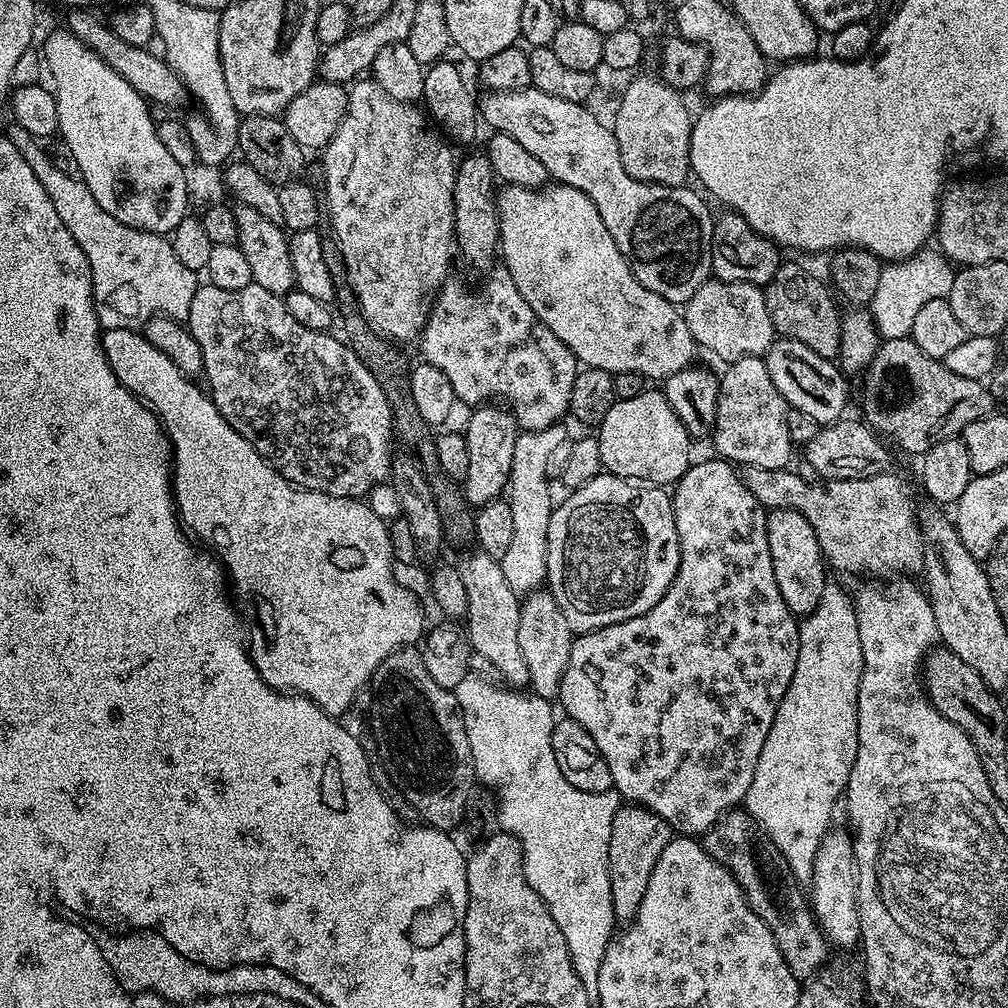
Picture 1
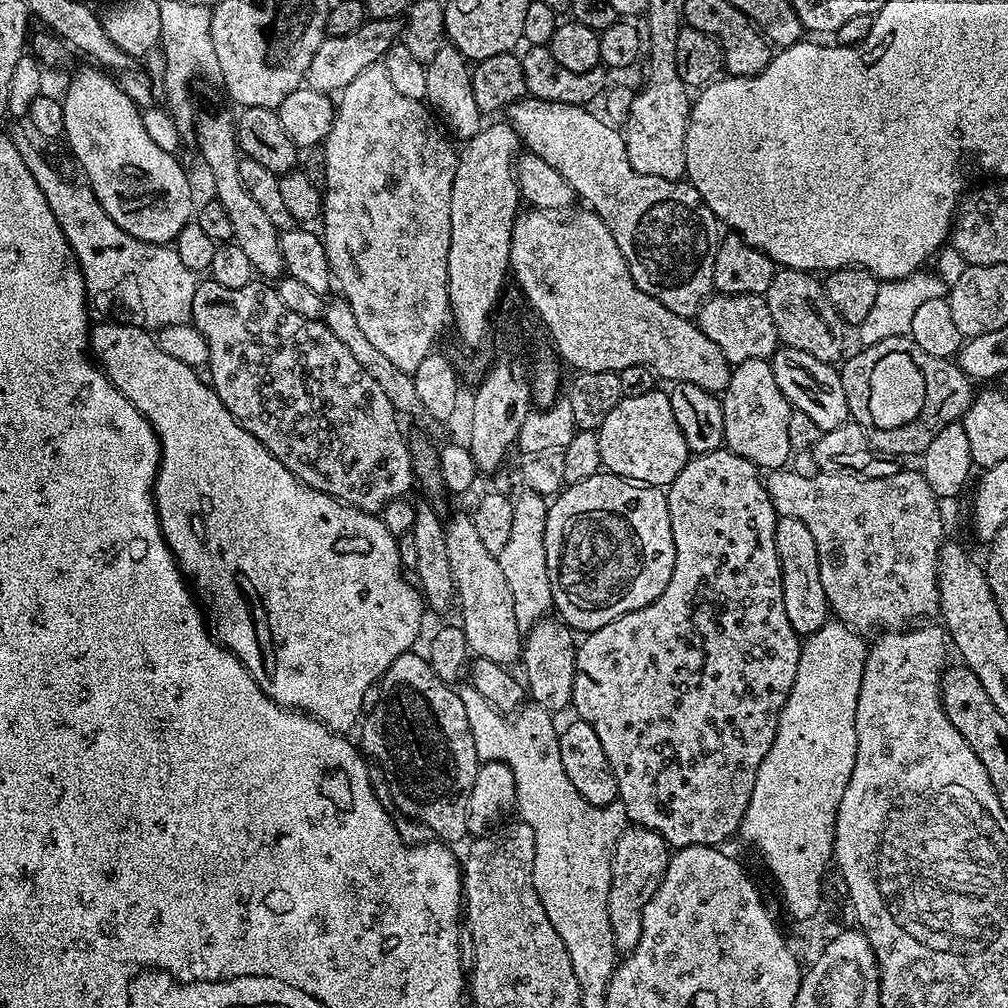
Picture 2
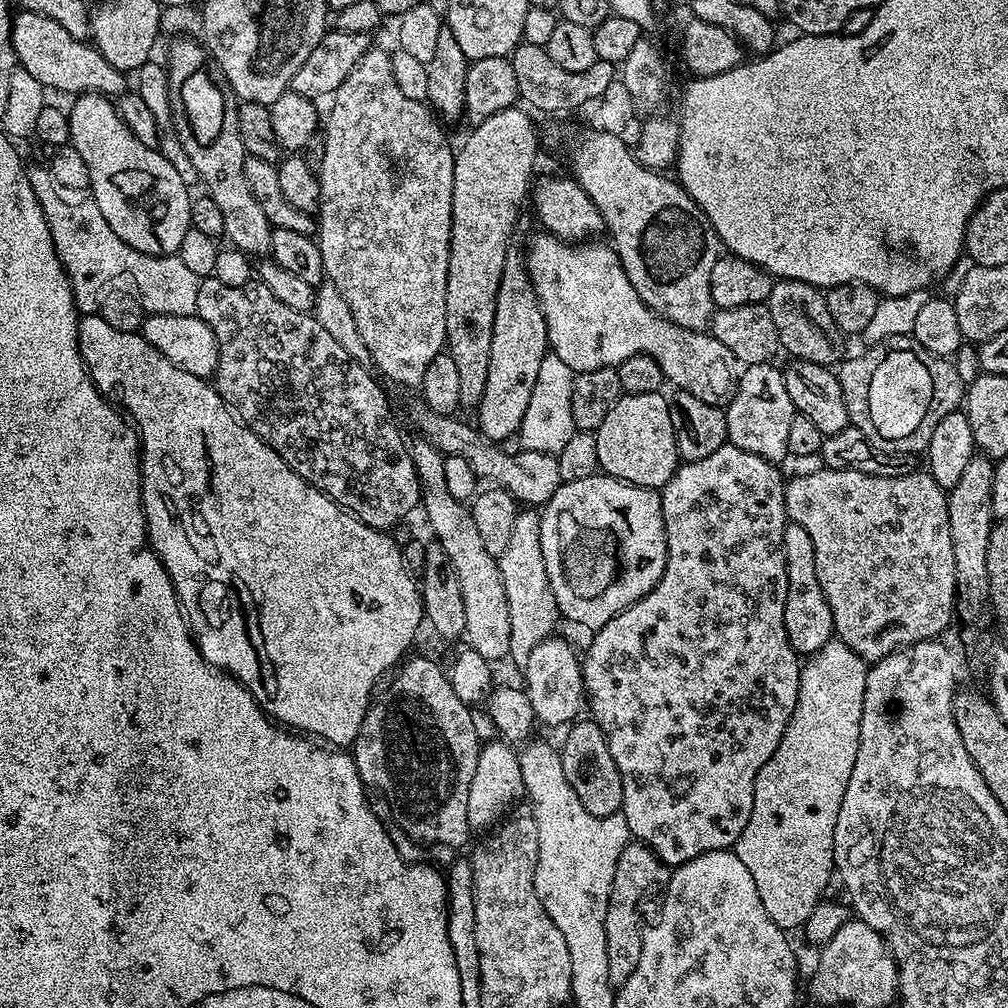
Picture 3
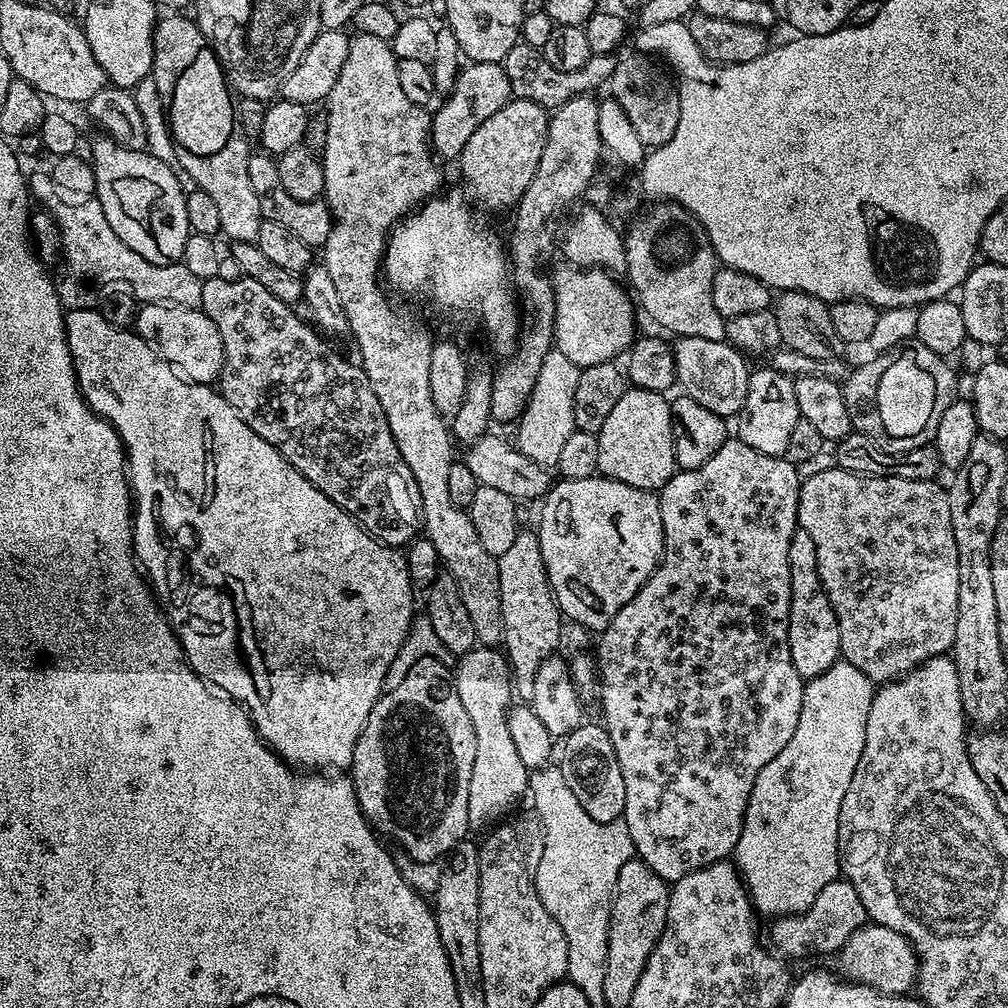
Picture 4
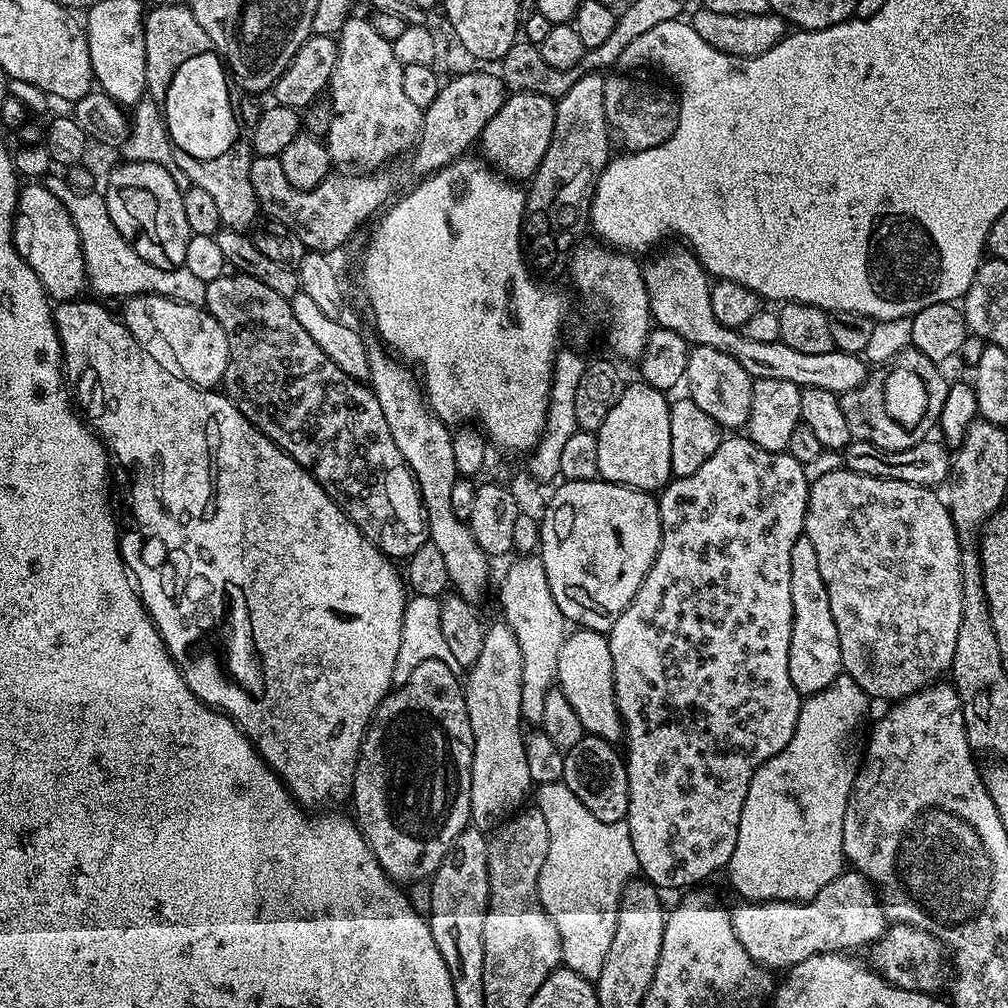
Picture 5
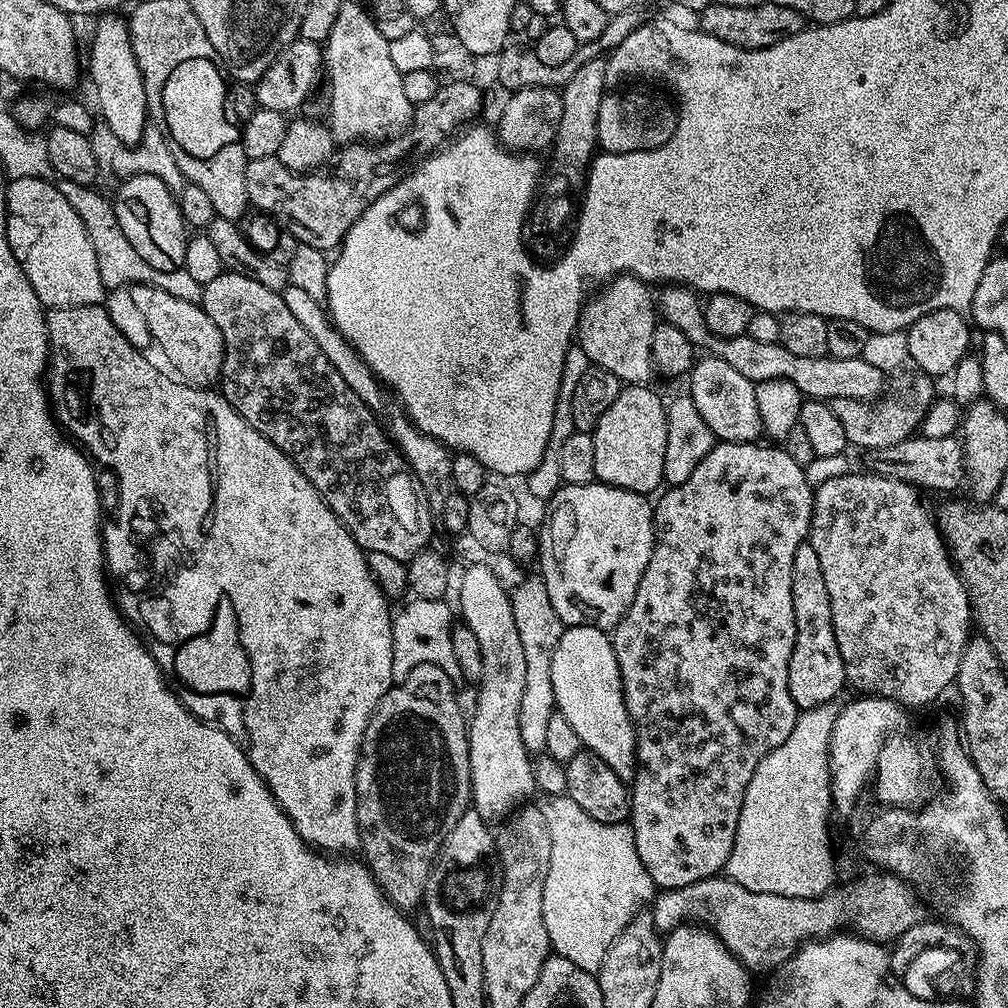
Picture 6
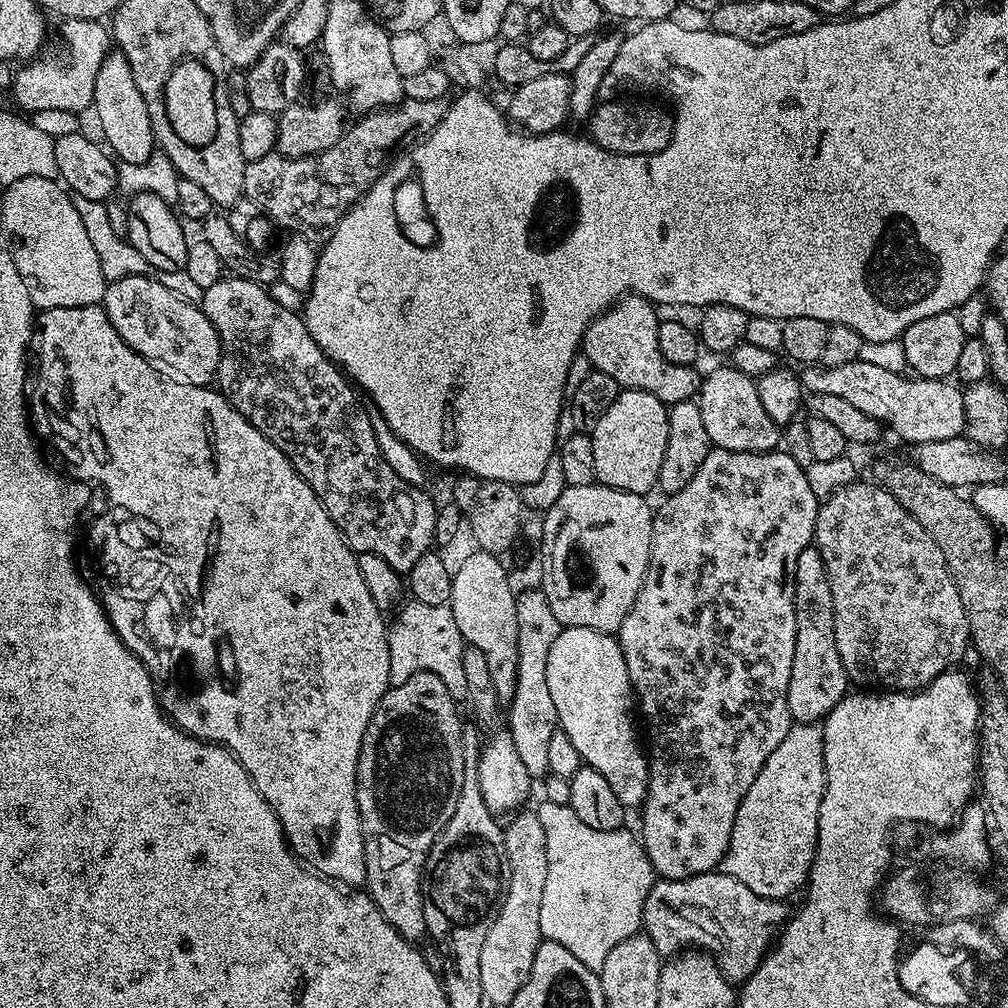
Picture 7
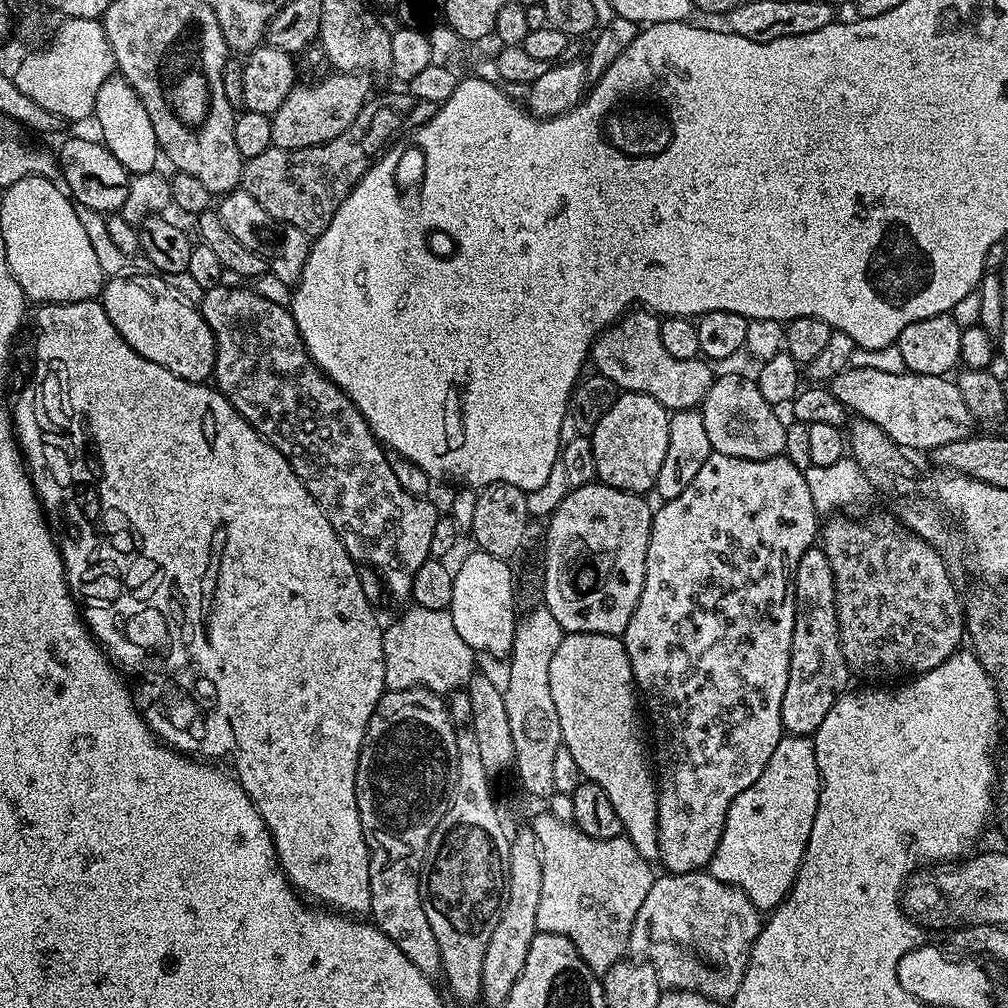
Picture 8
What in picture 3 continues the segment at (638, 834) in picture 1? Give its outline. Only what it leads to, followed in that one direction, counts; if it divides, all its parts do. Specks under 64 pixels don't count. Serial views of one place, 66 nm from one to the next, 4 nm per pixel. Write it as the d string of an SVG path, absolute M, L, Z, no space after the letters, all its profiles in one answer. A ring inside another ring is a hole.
M630 842L618 856L618 866L614 866L612 893L606 906L606 958L610 958L608 981L614 986L624 984L638 958L642 958L642 942L646 931L644 924L644 904L659 901L668 886L669 865L663 864L650 848L639 842Z

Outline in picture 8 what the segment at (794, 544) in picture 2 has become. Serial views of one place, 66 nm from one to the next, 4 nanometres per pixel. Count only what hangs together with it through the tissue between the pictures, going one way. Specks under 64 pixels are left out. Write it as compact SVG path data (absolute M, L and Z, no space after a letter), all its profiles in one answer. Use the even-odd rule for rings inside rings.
M810 547L806 554L802 554L802 558L798 558L798 570L794 574L794 594L796 617L790 646L790 670L786 678L786 694L782 694L782 726L789 736L811 737L818 730L818 726L822 726L822 718L830 714L830 706L834 706L837 698L844 695L849 687L848 680L850 681L848 663L840 645L834 570L830 570L830 558L826 558L823 547Z

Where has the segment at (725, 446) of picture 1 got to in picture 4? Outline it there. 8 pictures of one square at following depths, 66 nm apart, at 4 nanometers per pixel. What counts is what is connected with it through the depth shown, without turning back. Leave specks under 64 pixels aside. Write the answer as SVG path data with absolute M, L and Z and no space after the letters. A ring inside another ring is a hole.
M764 366L748 373L748 393L743 412L739 413L740 432L738 439L746 442L746 446L754 446L754 450L762 450L762 454L784 456L786 445L790 442L790 433L794 431L794 422L802 419L798 410L798 398L794 394L794 380L791 376L783 376L771 366Z

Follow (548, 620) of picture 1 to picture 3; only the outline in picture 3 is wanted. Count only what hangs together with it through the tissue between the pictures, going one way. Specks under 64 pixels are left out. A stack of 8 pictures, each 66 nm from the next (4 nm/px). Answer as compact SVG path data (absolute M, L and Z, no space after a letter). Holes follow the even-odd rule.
M553 634L548 639L538 642L538 646L530 652L530 658L522 666L522 672L524 672L524 682L522 684L530 698L530 704L533 706L536 719L541 725L542 723L549 724L552 728L558 727L559 724L564 724L563 726L571 725L581 715L582 705L586 700L581 657L578 652L576 656L575 650L566 641L559 640L558 637L559 635Z

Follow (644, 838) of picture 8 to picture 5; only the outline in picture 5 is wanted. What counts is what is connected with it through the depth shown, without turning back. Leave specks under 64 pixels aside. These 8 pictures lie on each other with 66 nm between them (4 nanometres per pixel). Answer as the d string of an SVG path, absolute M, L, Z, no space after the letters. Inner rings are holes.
M577 627L572 631L565 635L564 645L558 654L555 683L562 690L562 694L566 694L566 702L570 702L574 714L578 714L578 722L582 722L587 735L609 742L619 741L622 725L620 711L616 706L614 668L610 662L607 635L595 632L592 628Z

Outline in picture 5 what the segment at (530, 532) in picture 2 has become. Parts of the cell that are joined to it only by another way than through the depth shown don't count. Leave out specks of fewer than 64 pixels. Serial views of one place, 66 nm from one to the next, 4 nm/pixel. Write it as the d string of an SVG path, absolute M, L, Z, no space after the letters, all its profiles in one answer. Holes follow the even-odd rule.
M537 555L524 556L509 566L500 588L500 604L503 619L513 630L522 652L521 714L529 725L536 726L542 718L546 694L554 687L558 654L566 635L564 615L558 610L558 602L554 602L545 567Z

